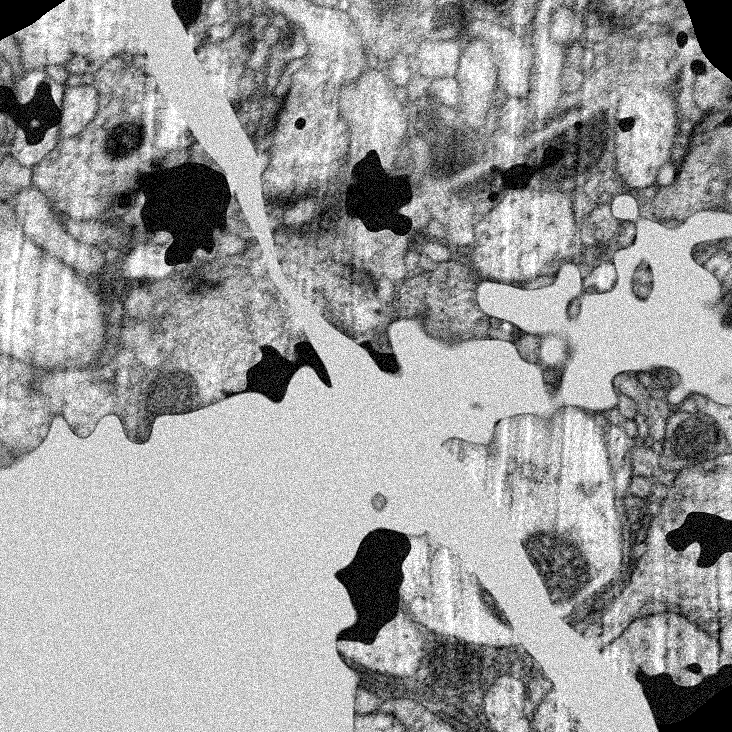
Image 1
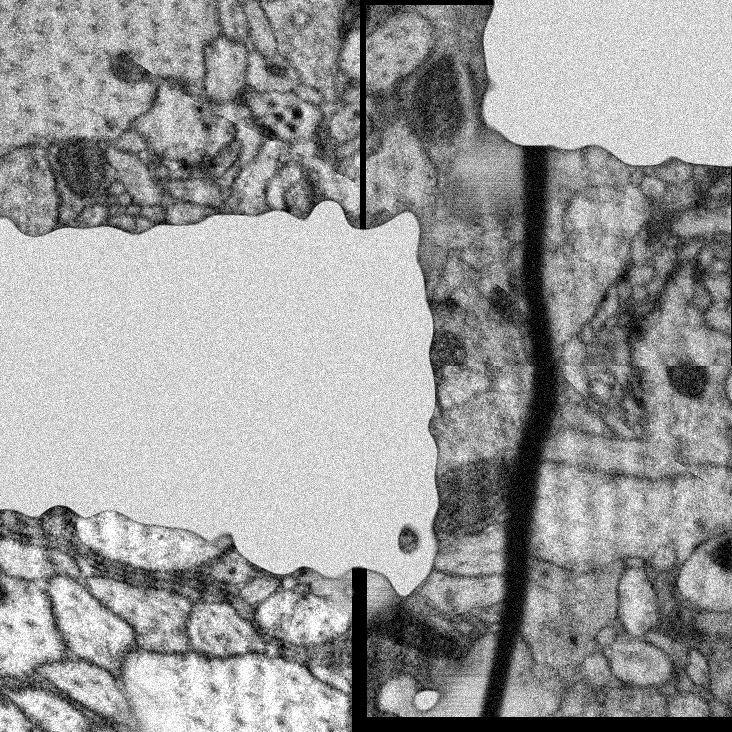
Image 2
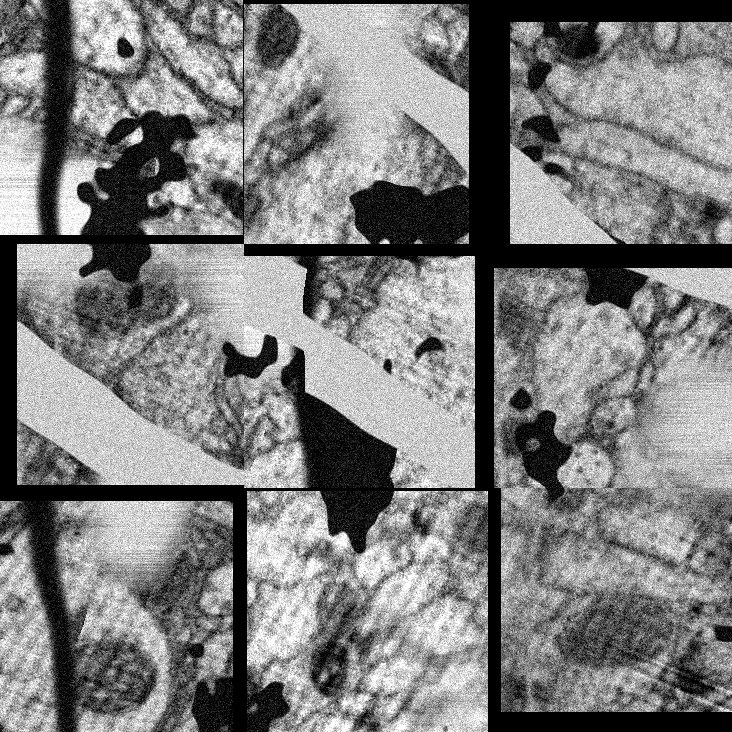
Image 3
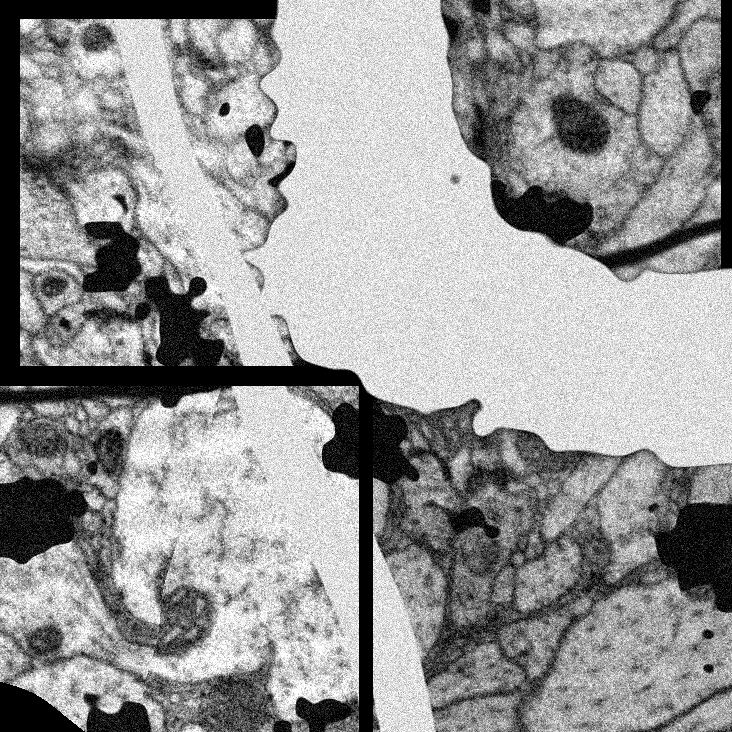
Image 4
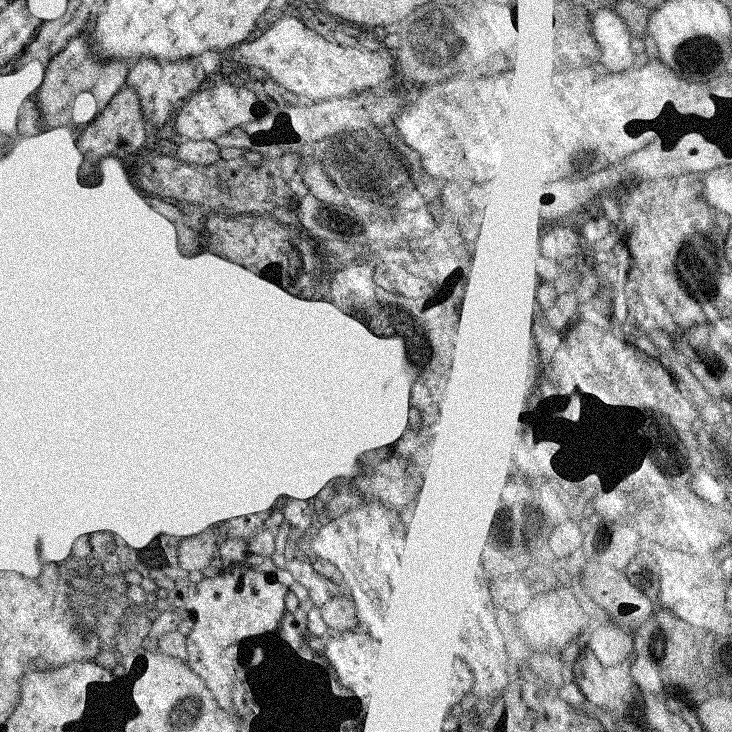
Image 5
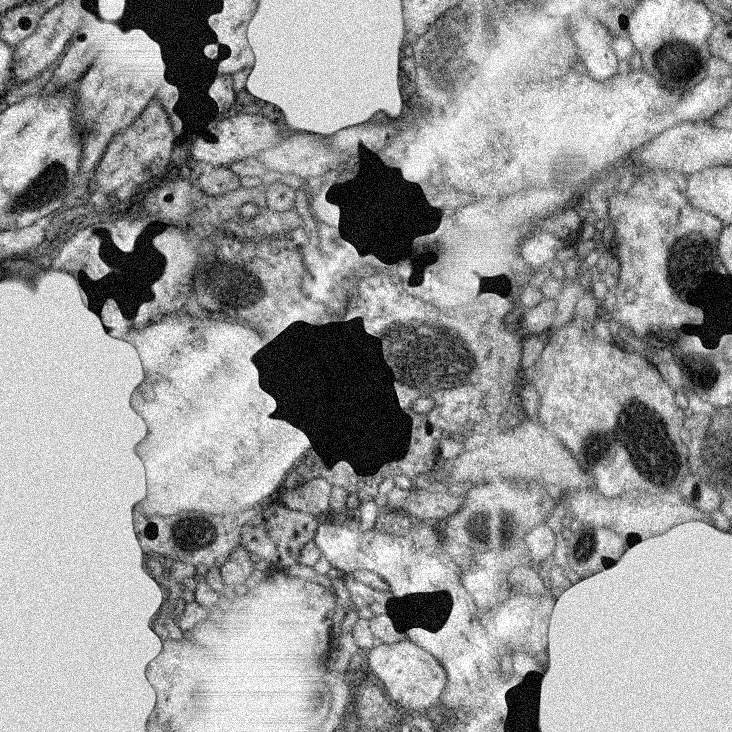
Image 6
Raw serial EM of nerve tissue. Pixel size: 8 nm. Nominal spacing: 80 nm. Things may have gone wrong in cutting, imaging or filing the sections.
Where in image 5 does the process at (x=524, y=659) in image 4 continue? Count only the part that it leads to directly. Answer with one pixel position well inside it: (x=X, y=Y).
(x=158, y=86)

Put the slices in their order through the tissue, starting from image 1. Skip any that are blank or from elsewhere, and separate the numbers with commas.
1, 2, 3, 4, 5, 6

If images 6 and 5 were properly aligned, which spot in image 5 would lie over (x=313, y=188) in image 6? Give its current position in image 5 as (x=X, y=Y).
(x=294, y=161)

